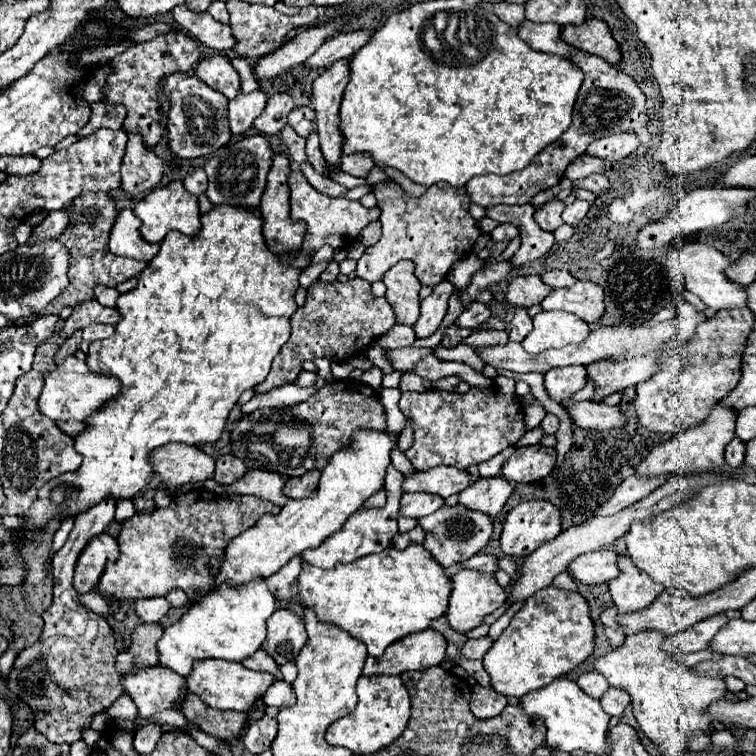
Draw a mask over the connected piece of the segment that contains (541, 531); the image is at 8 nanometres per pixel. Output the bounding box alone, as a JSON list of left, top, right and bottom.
[500,501,560,557]

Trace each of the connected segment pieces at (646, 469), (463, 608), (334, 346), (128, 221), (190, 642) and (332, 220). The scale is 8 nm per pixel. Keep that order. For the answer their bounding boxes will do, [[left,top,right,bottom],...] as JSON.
[[638,403,738,477],[448,569,506,635],[256,277,394,393],[108,209,160,263],[158,577,278,677],[290,171,380,253]]

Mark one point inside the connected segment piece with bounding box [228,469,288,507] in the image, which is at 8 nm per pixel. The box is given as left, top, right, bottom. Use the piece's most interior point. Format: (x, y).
(264, 484)

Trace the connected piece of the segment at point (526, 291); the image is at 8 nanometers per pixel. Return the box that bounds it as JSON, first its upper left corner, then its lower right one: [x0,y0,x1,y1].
[506,275,554,307]

